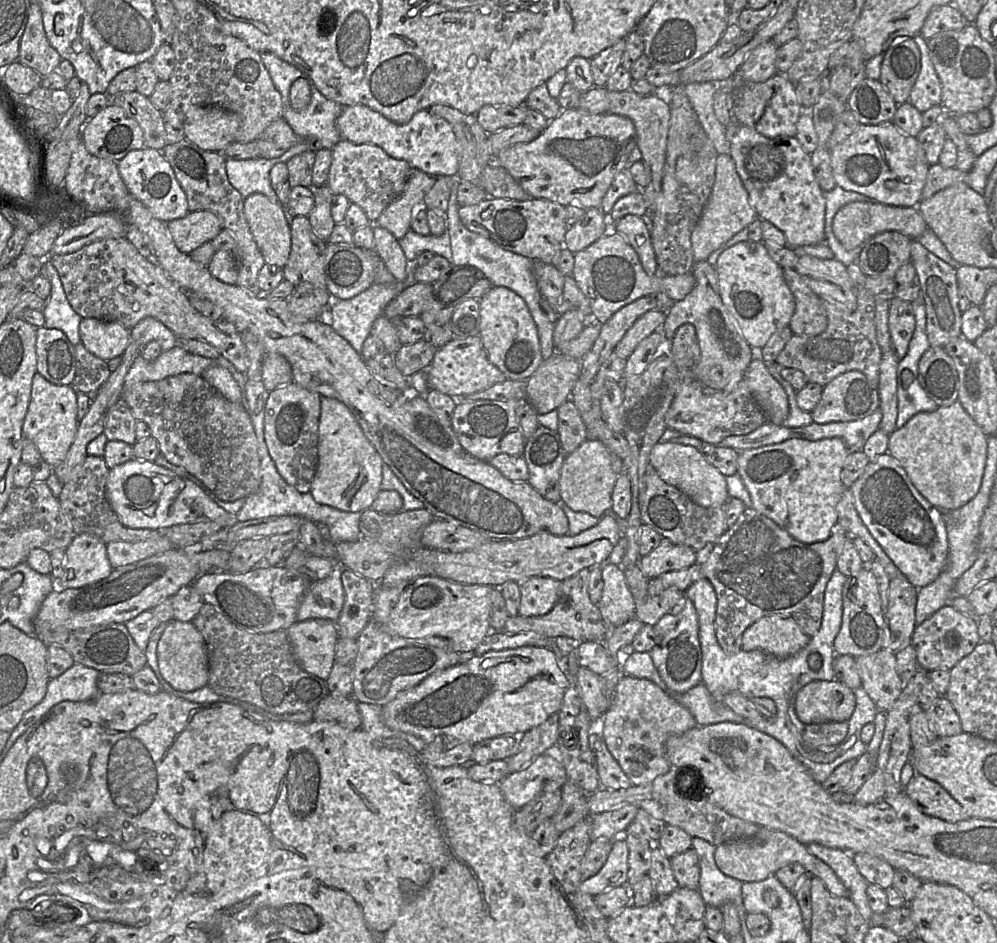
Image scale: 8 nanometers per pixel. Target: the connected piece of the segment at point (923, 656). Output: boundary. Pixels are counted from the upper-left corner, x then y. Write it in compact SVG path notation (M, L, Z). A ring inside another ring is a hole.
M950 605L943 606L923 623L916 626L911 640L916 651L919 668L927 672L936 669L950 671L961 659L970 654L980 642L978 621L958 612Z

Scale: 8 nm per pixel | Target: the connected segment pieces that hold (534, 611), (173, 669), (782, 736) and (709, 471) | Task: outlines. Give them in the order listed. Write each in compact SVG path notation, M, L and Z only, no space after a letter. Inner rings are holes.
M530 577L519 583L519 615L542 616L555 606L562 581L550 577Z
M172 620L157 646L158 667L163 678L176 690L191 692L208 685L208 652L203 636L192 622Z
M838 569L834 570L825 589L824 611L820 629L811 637L806 647L786 658L777 658L761 650L740 650L736 654L727 654L720 646L716 636L717 595L715 589L708 579L699 579L688 587L686 597L693 602L698 615L699 640L702 651L702 683L683 693L670 690L659 675L650 652L634 651L631 653L622 665L623 674L647 679L656 684L679 704L687 708L693 715L697 725L704 726L724 721L743 723L776 738L795 759L808 769L814 780L821 784L838 766L849 760L857 760L866 752L867 746L861 740L861 730L864 725L874 721L879 711L861 686L853 690L856 706L848 721L848 731L844 740L829 752L808 749L803 744L802 734L805 724L801 722L795 712L796 694L802 687L812 681L836 680L833 668L834 657L836 657L834 640L842 624L842 589L846 579L847 577ZM810 653L819 653L822 657L822 667L817 671L812 670L808 665ZM732 691L737 691L747 698L770 698L775 703L777 712L772 717L747 720L736 714L724 703L725 695Z
M672 441L659 442L651 450L649 464L656 469L662 480L684 492L700 506L724 506L730 499L726 477L692 446Z

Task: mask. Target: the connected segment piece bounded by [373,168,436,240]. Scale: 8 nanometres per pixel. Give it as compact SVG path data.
M413 168L401 195L390 203L373 224L390 231L401 239L411 229L415 211L423 207L426 193L433 187L436 177Z

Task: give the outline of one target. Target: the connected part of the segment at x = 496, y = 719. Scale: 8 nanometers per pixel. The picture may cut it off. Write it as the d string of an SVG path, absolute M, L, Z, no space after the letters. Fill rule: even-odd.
M526 645L513 649L491 650L470 656L457 665L427 676L416 686L398 694L382 706L386 726L421 738L426 744L443 741L447 748L462 743L475 745L501 735L522 735L558 713L568 680L559 668L556 654L547 646Z

